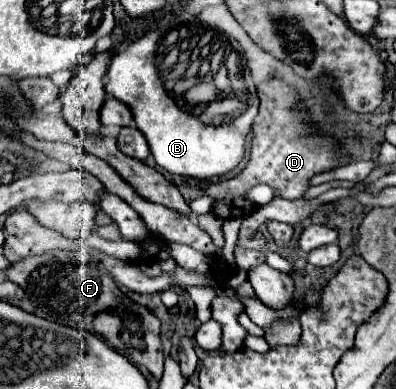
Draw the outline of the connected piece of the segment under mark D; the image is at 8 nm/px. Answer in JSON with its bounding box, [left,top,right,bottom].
[204,78,348,218]

